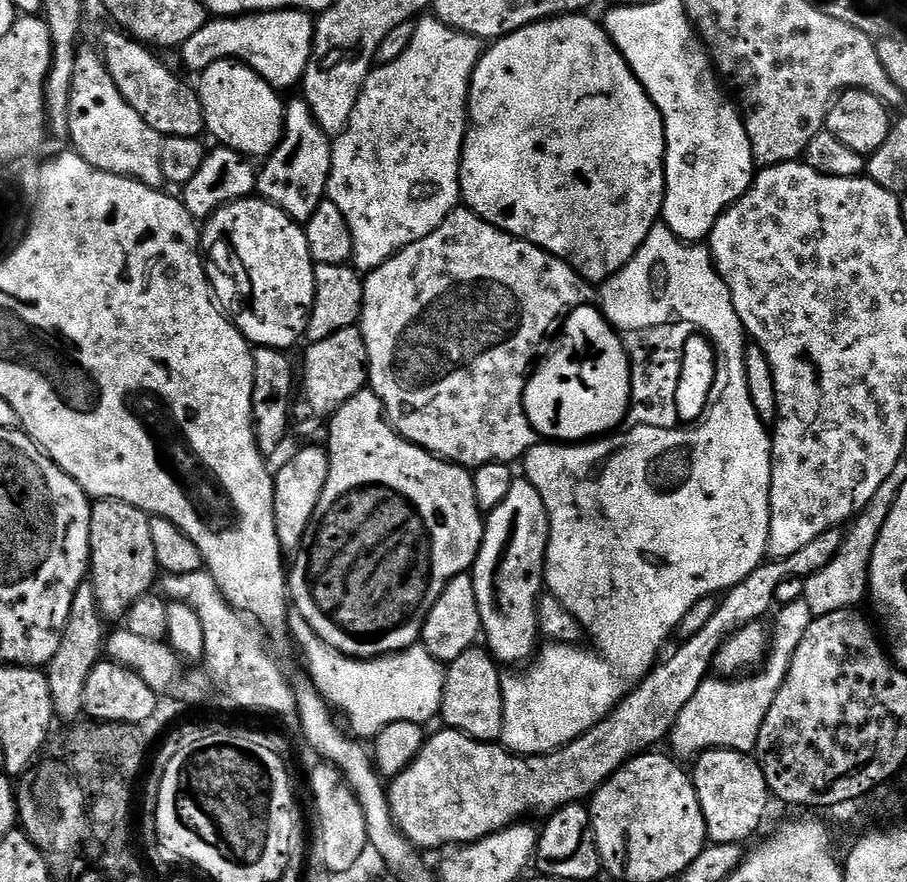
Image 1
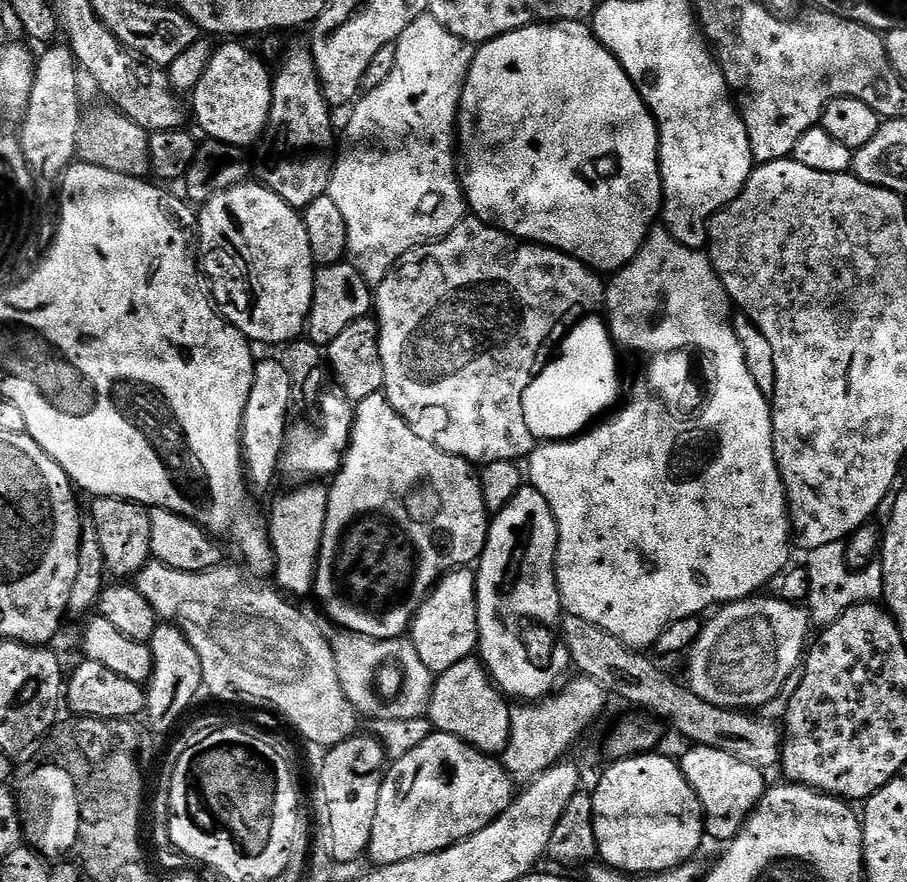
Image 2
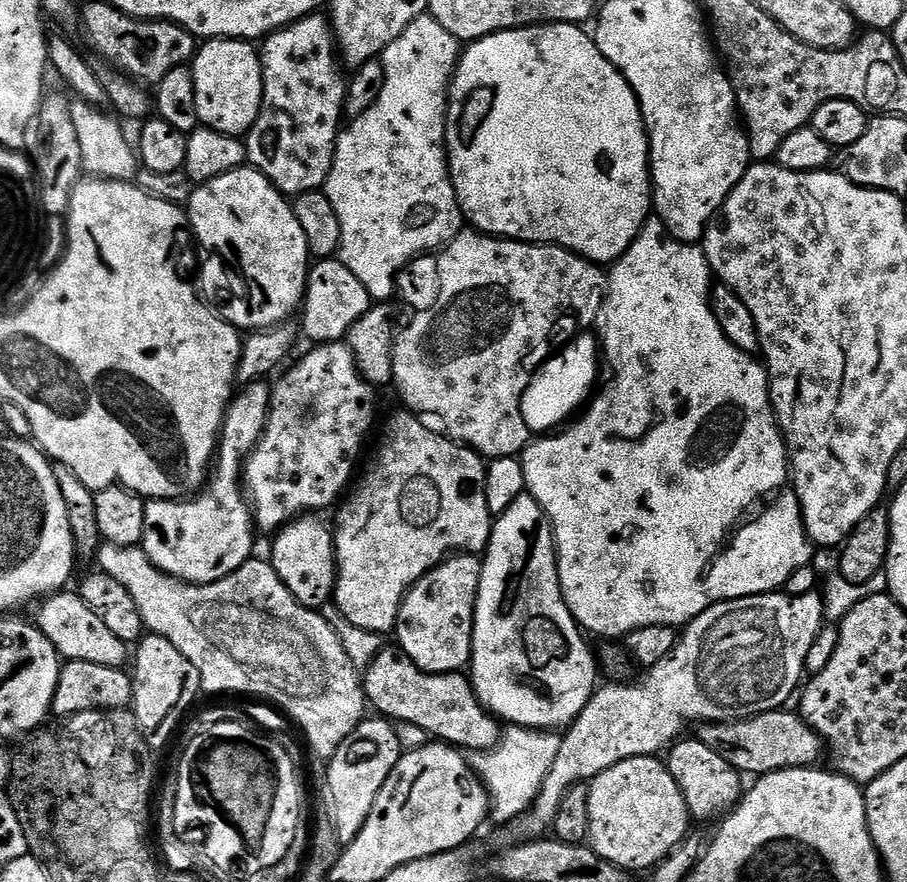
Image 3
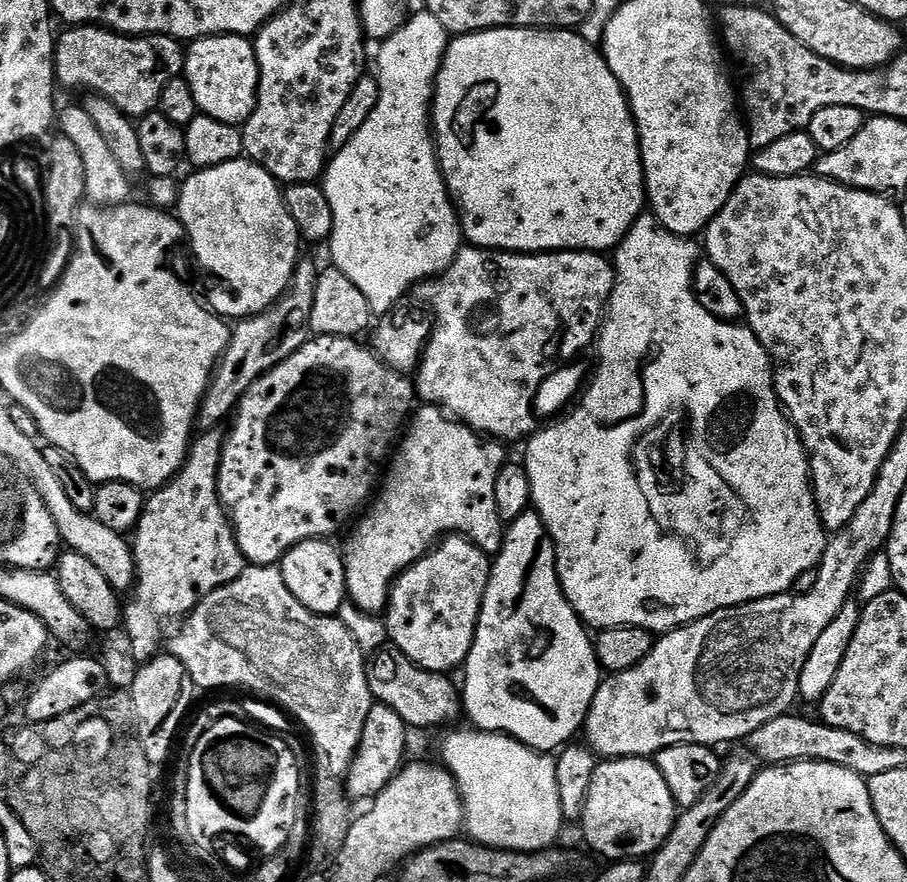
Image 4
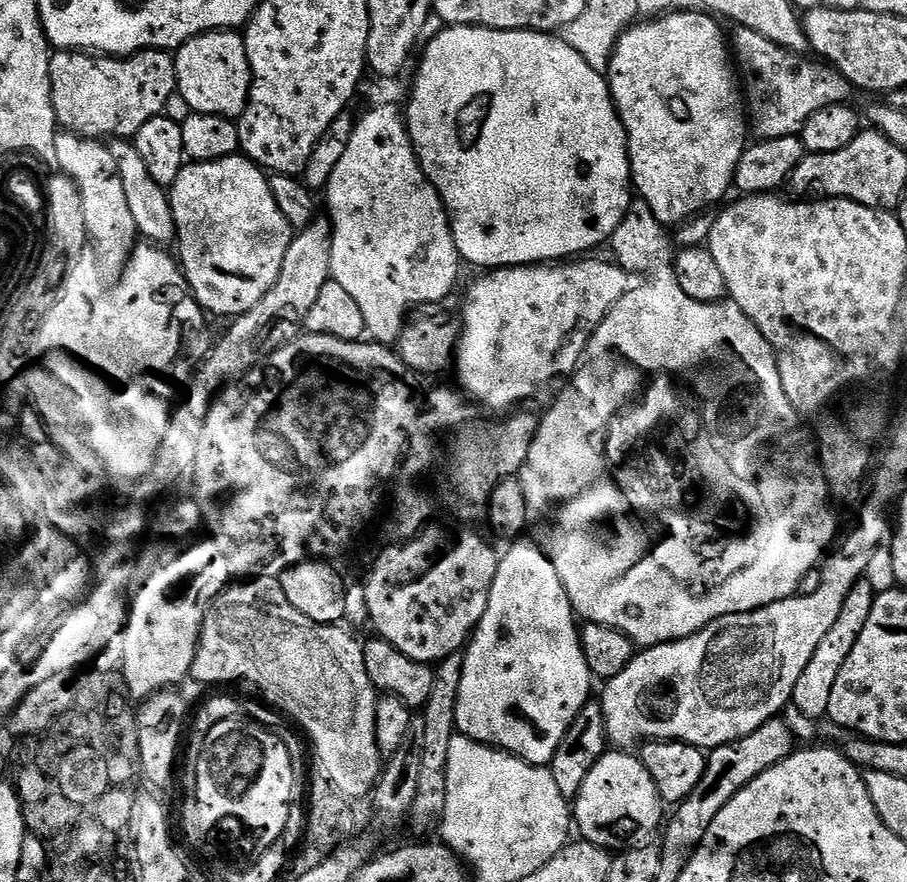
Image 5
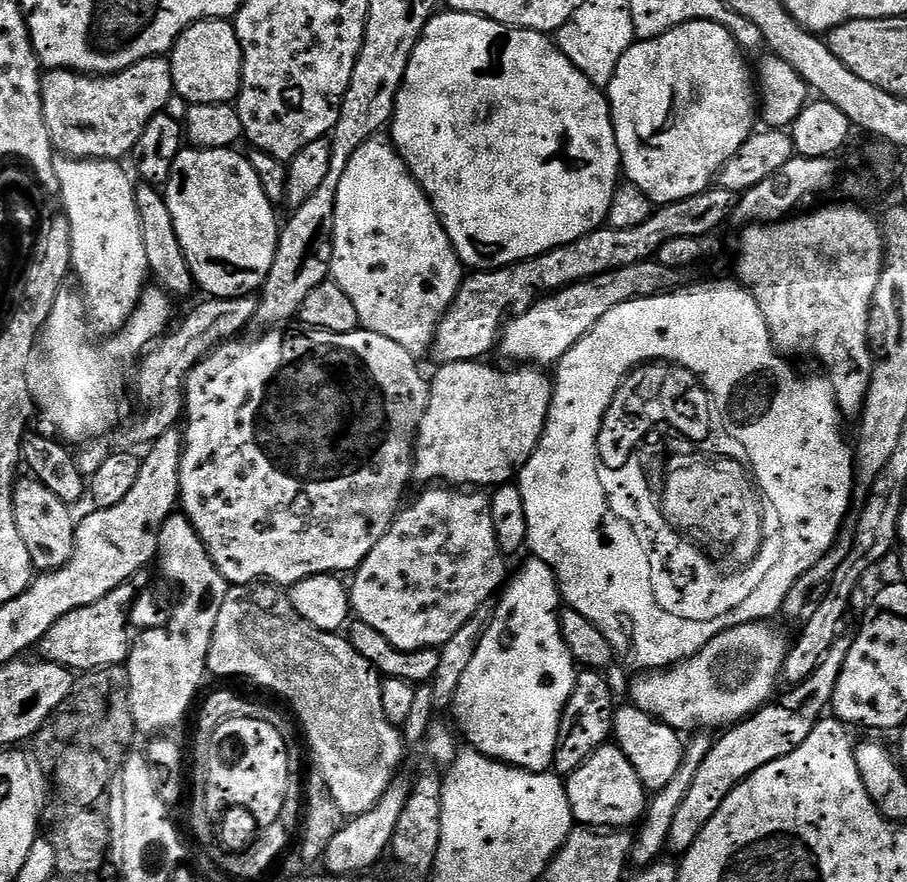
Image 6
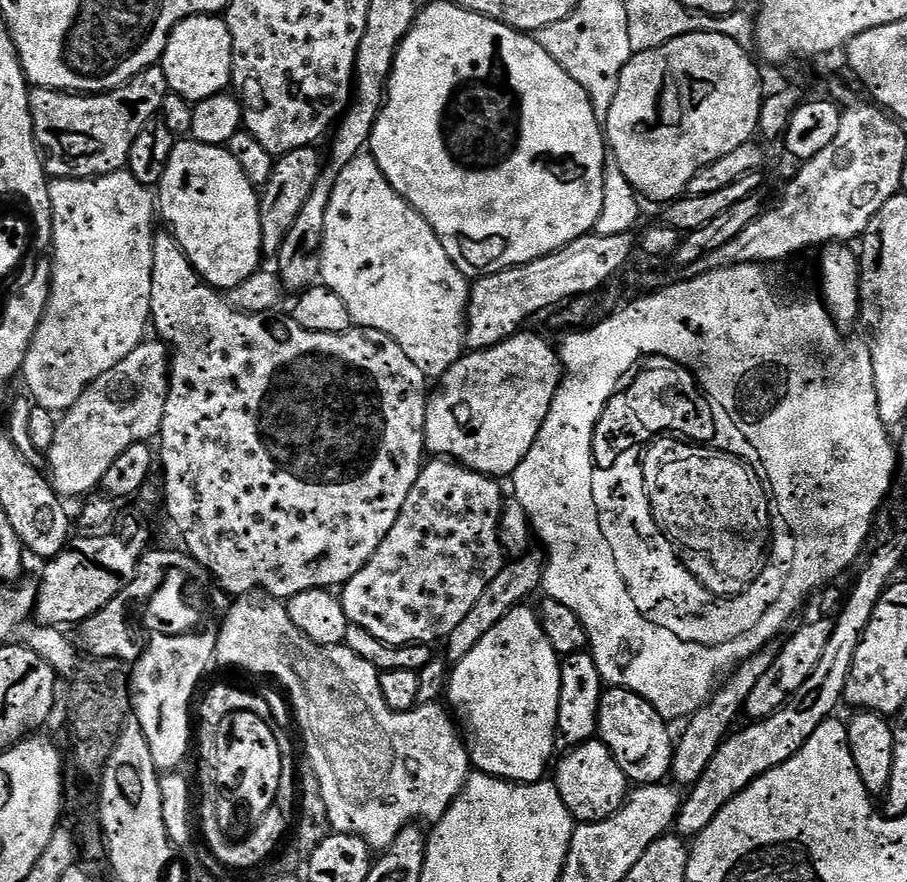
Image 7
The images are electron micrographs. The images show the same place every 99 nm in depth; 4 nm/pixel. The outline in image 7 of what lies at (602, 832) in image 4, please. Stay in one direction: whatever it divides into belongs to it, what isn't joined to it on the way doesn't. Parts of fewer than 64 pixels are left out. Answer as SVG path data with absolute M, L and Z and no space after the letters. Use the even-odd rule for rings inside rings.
M600 739L588 740L582 746L563 753L559 760L555 765L557 768L554 783L562 802L566 802L573 821L593 824L605 820L613 816L628 799L630 791L628 776L622 774L622 766L614 762L614 754L610 754L610 750Z

